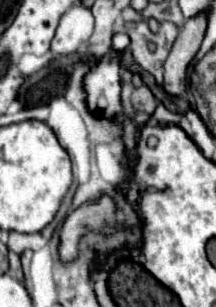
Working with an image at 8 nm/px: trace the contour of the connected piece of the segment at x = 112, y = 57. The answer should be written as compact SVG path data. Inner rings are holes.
M115 33L113 35L113 51L109 55L105 55L95 65L95 69L89 71L85 77L87 105L91 109L95 109L97 103L101 101L97 111L103 113L105 117L115 117L115 115L123 113L121 101L119 101L121 99L121 79L119 79L119 59L117 57L129 44L130 38L127 33Z

